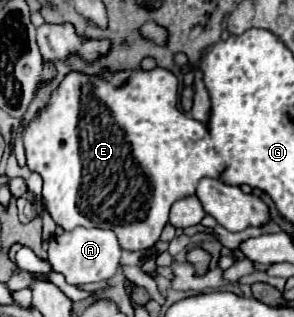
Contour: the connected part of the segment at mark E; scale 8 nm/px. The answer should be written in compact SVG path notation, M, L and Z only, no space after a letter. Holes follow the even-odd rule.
M163 68L149 72L127 70L99 78L71 72L51 94L49 106L29 124L23 142L27 166L43 176L43 200L55 224L63 230L77 226L109 228L117 234L123 250L151 248L169 222L173 202L195 194L201 178L219 178L225 170L225 164L211 144L207 126L177 108L177 78ZM125 74L133 74L133 78L129 78L129 86L121 90L117 82L121 82Z

